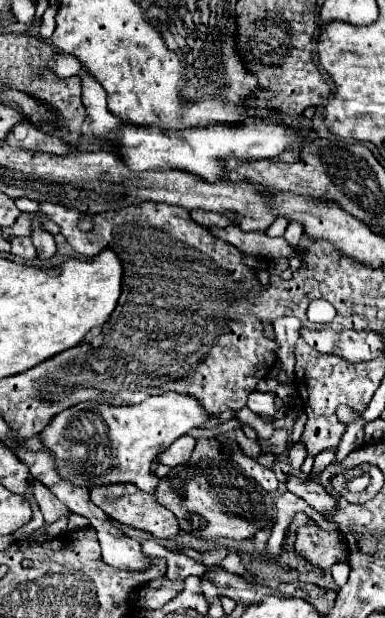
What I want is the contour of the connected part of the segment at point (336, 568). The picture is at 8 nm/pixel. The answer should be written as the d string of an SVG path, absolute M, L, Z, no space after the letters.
M335 563L331 567L331 575L333 575L333 581L337 583L335 589L341 589L347 581L347 575L349 575L349 565L347 563Z

